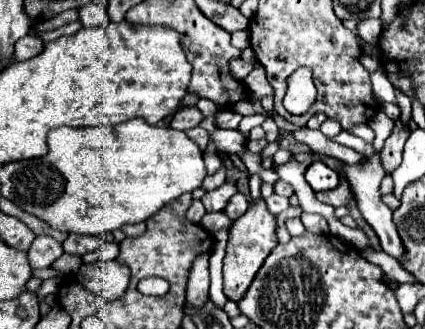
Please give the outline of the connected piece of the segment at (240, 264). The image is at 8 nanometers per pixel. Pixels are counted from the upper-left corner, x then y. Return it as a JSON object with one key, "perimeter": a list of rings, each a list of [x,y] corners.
{"perimeter":[[[255,201],[249,205],[247,213],[243,217],[239,217],[237,221],[233,221],[231,229],[229,229],[229,243],[227,243],[227,255],[225,255],[225,265],[223,265],[223,287],[229,299],[239,301],[243,297],[243,293],[249,289],[255,273],[259,271],[259,267],[263,265],[263,261],[267,259],[267,255],[273,251],[273,247],[277,245],[277,235],[275,235],[277,223],[275,223],[275,215],[271,215],[265,207],[265,201]]]}

